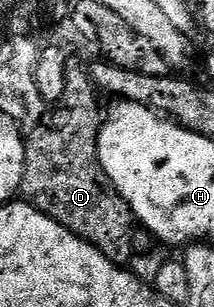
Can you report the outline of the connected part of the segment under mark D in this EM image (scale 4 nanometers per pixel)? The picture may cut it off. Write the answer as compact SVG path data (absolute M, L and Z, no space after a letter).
M77 75L70 76L69 89L63 91L63 99L56 102L54 109L57 110L28 130L19 193L29 204L43 211L43 215L91 243L91 247L107 255L116 265L125 267L135 256L135 218L107 171L103 171L103 163L99 163L97 134L101 132L103 109L97 106L94 86L86 78L85 81Z

